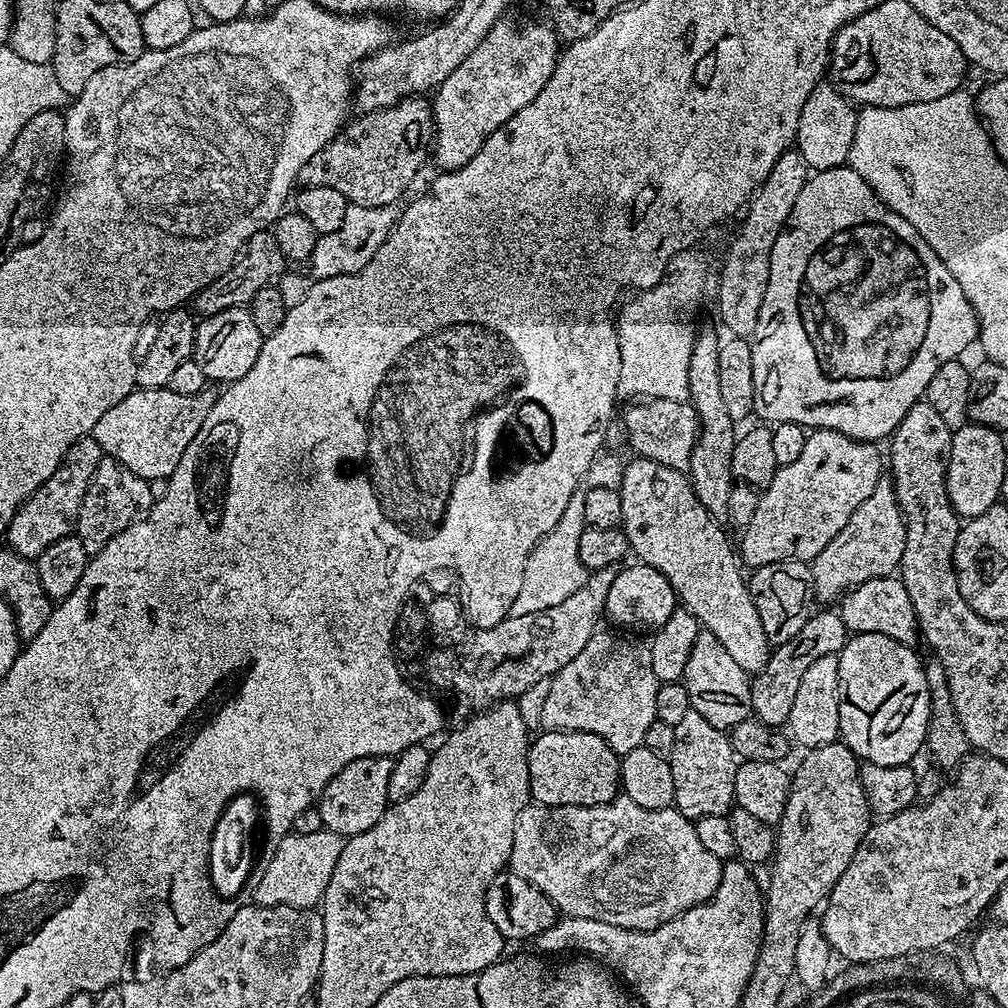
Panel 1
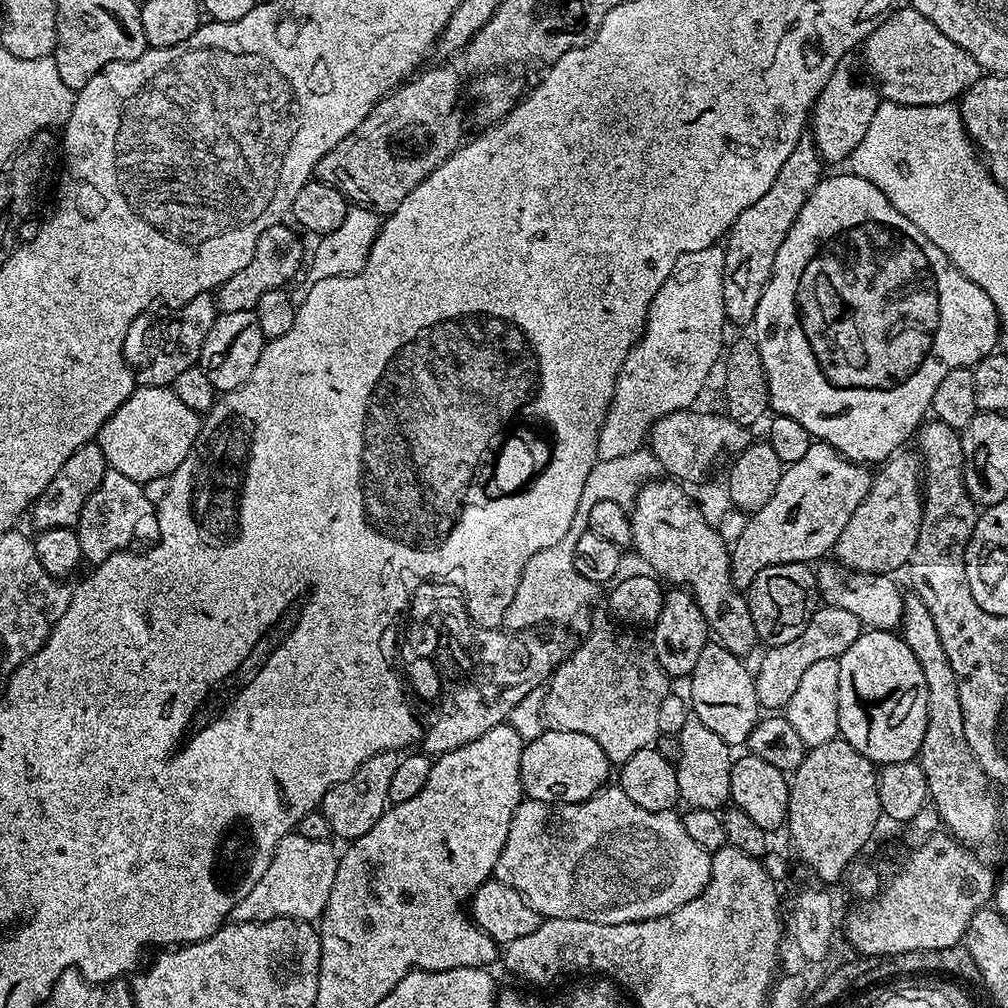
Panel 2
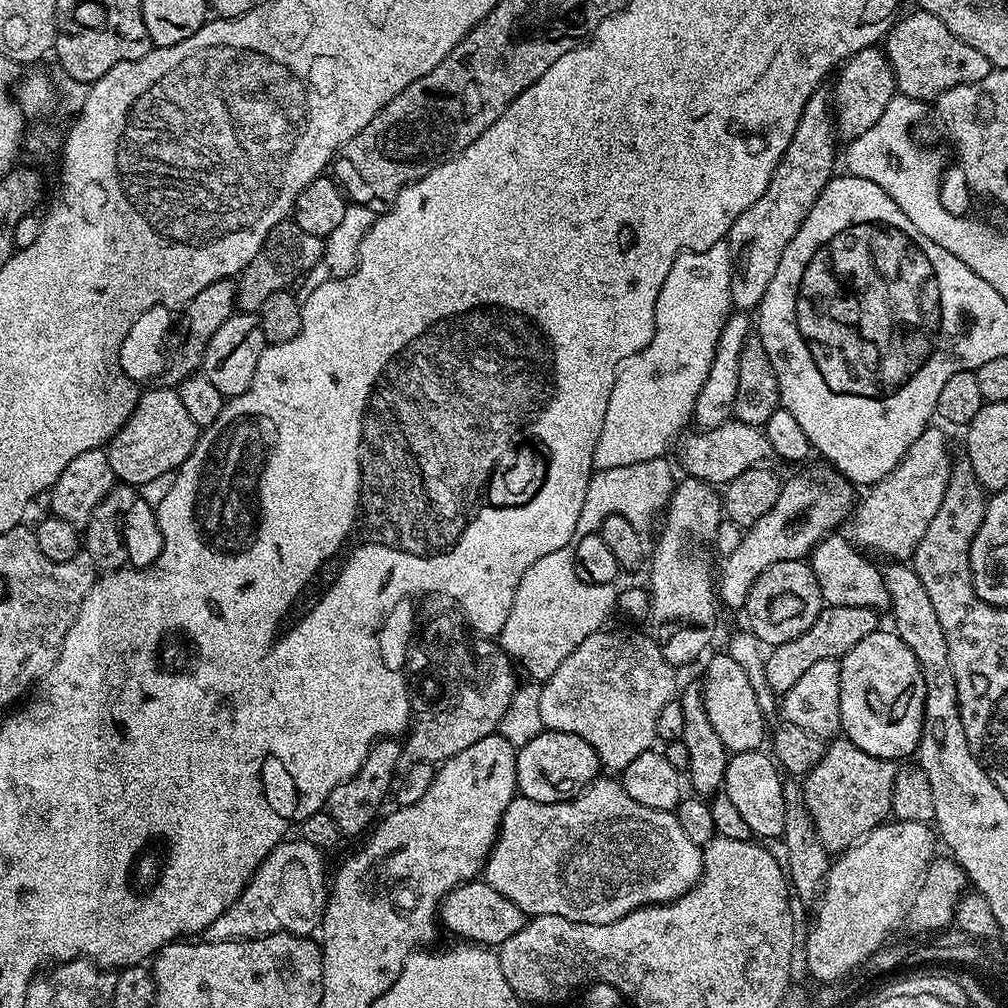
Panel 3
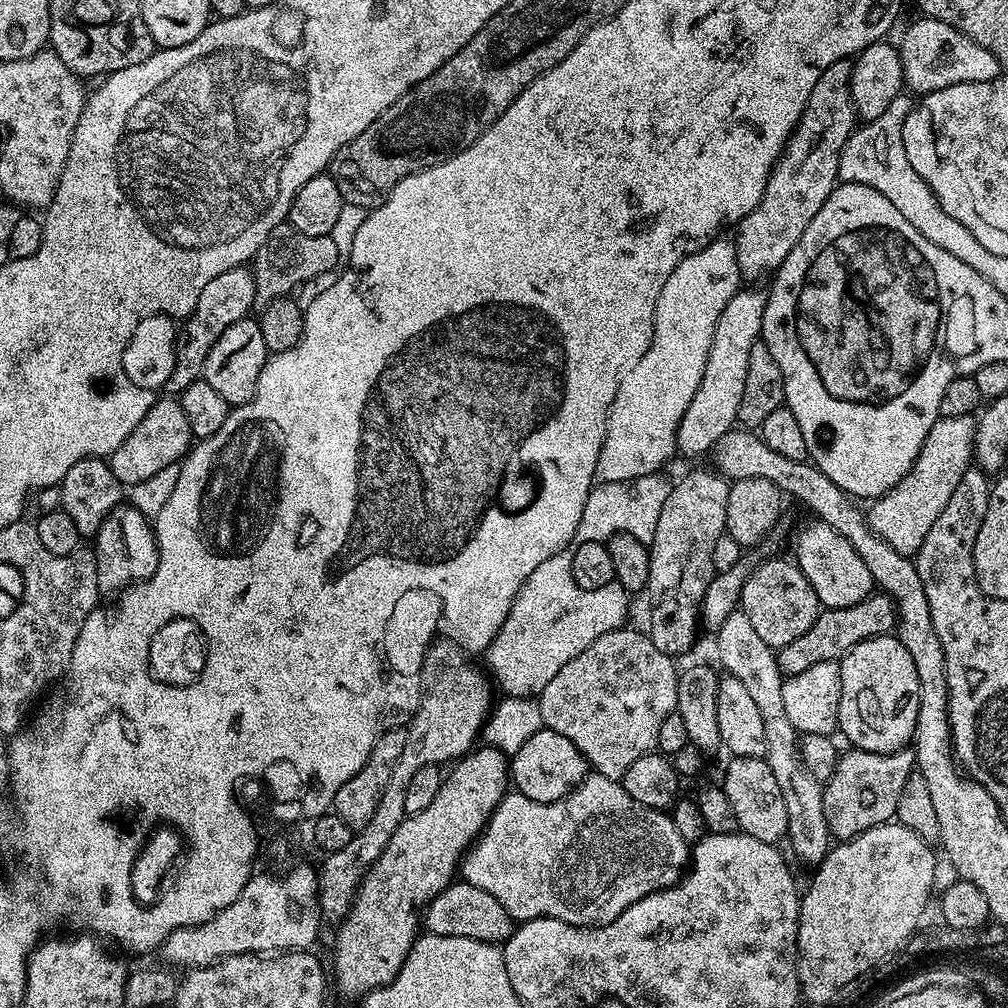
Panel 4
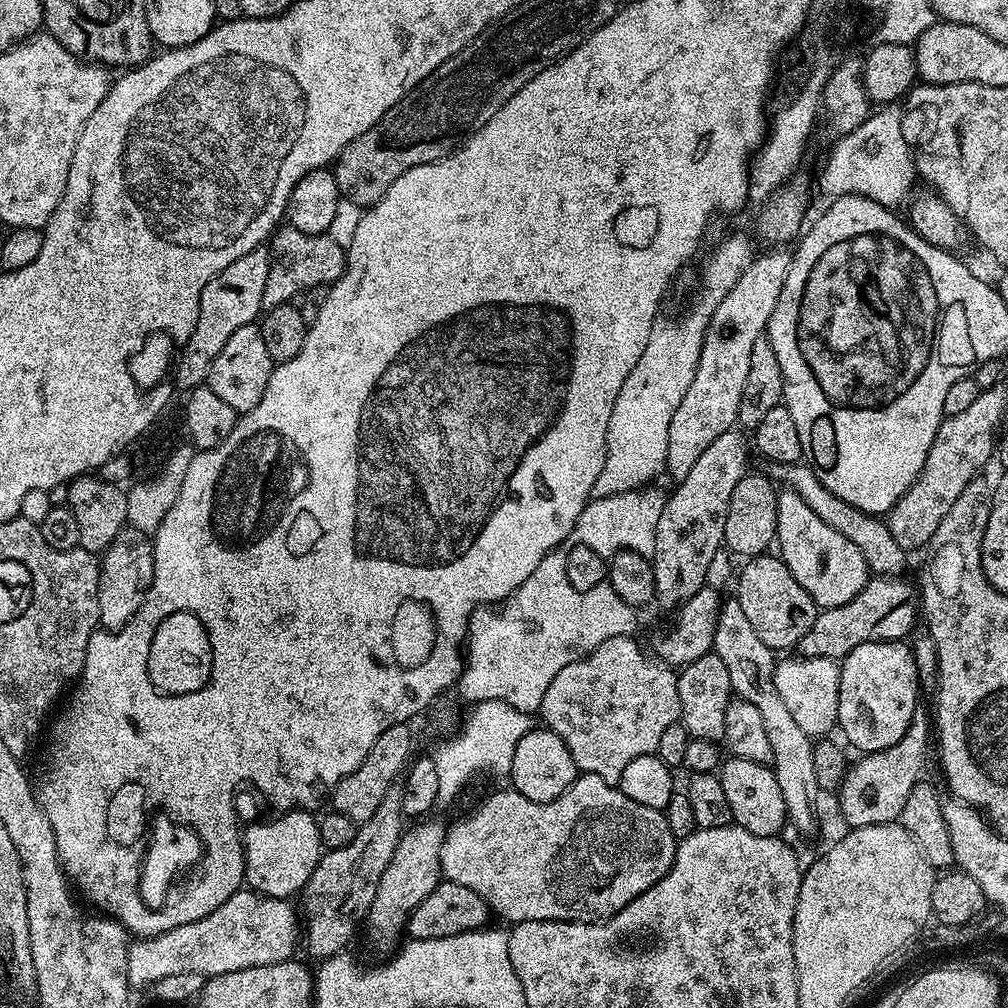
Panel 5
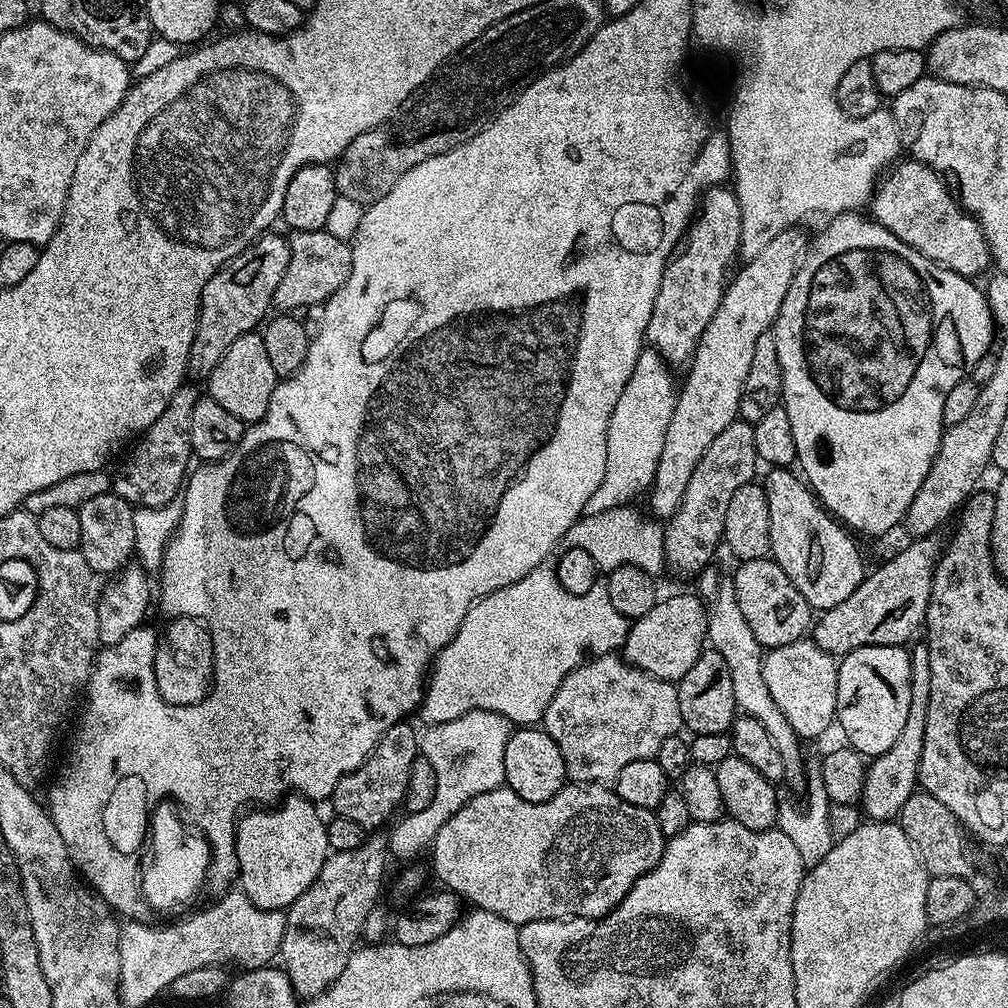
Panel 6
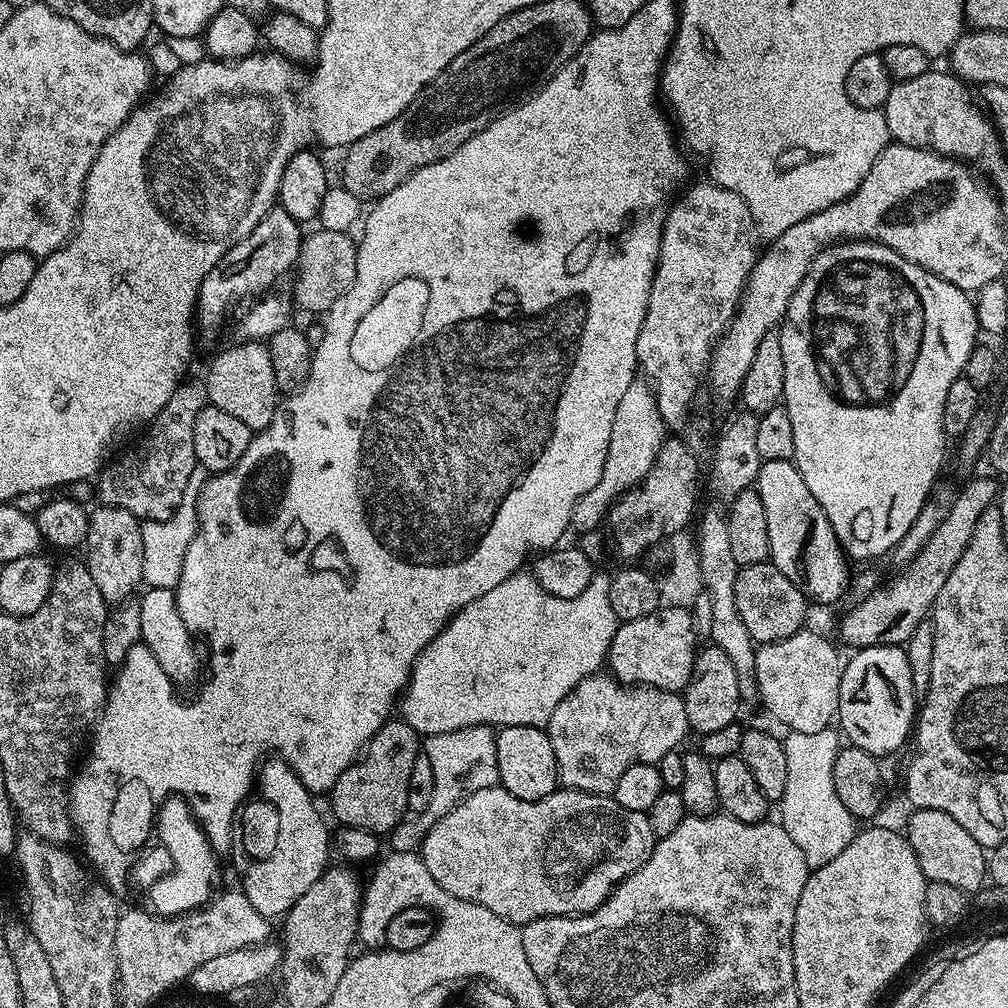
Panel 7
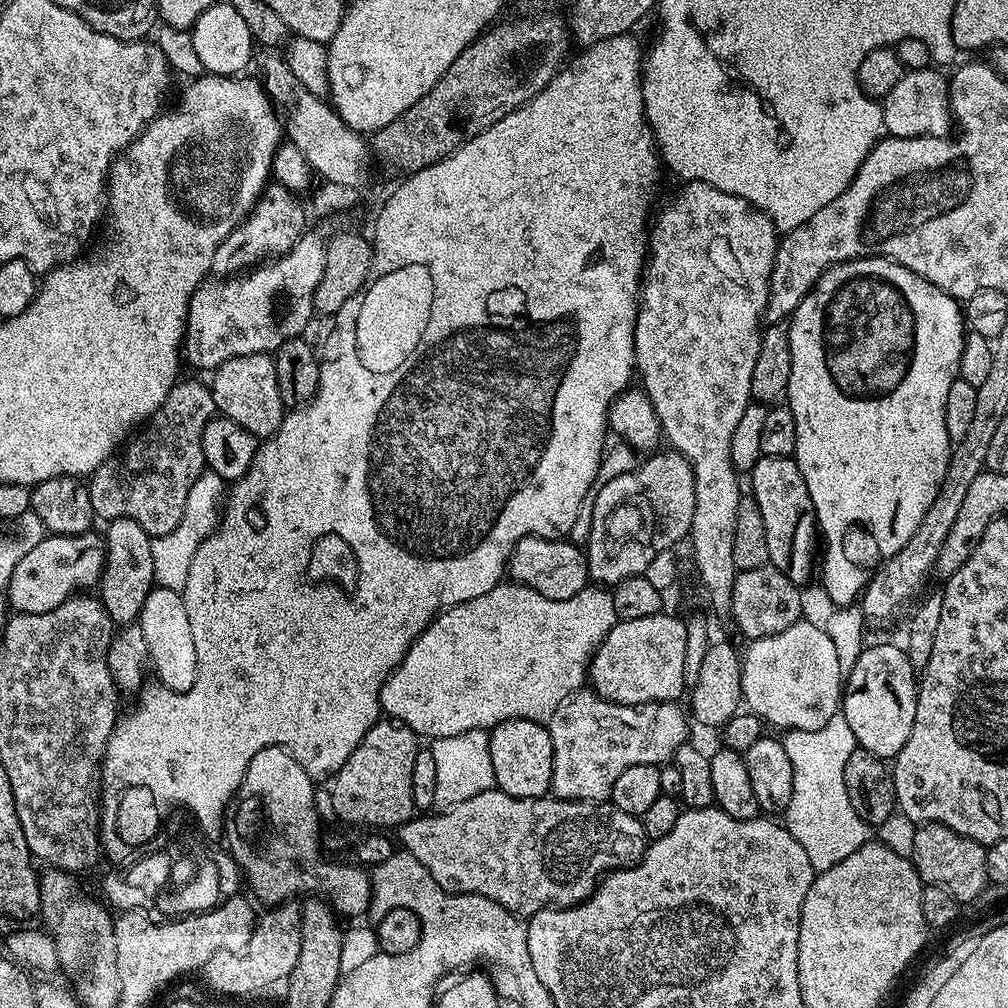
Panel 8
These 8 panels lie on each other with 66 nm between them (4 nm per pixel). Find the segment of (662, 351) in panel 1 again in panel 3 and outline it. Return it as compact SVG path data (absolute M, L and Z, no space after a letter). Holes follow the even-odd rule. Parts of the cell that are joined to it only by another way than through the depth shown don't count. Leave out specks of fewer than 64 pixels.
M721 242L701 252L676 257L658 294L656 329L650 342L638 354L625 360L616 374L614 390L610 390L610 402L606 405L606 418L602 418L602 434L598 438L598 446L594 446L593 469L608 470L663 457L668 452L667 448L671 444L673 447L677 437L689 427L696 411L696 399L698 394L702 394L702 386L706 386L706 378L714 362L722 326L733 311L731 281L732 255L728 252L727 243Z

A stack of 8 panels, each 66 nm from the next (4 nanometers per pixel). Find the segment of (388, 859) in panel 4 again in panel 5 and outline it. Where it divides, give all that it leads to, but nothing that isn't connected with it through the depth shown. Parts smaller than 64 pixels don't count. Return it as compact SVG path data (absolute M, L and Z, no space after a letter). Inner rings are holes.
M428 822L413 823L416 825L413 828L411 825L405 831L400 838L398 850L394 850L394 858L390 858L390 866L382 870L374 902L366 917L368 936L380 948L391 949L401 939L400 932L402 936L410 914L416 909L418 902L422 902L422 898L426 898L426 894L430 894L430 890L434 890L442 879L440 855L446 828L445 825L424 823Z

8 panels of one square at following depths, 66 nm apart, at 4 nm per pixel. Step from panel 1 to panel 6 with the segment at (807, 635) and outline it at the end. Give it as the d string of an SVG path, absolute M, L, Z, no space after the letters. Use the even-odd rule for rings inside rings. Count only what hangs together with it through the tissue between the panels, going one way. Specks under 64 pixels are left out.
M936 534L917 536L911 542L908 542L912 544L906 545L897 556L890 557L885 564L878 565L873 572L871 569L865 575L864 581L858 586L858 590L854 590L854 594L850 594L850 598L838 602L838 606L823 609L815 617L810 629L812 643L818 645L823 652L828 652L834 658L846 657L862 646L907 645L913 639L911 636L924 628L926 610L930 606L930 590L934 582L934 570L940 560L942 551L942 540L940 544L940 538Z

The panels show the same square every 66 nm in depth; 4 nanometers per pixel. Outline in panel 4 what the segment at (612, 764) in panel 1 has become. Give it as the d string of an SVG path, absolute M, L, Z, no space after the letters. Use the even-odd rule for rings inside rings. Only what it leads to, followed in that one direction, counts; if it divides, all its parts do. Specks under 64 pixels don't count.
M541 728L520 750L510 756L510 780L515 791L521 792L534 802L549 804L568 795L589 775L588 763L584 755L570 742L549 728Z

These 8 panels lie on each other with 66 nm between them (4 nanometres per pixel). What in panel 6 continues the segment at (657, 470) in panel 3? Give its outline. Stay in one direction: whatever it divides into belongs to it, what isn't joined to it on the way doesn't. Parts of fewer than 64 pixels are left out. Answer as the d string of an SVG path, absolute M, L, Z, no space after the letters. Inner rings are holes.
M624 505L600 514L581 516L559 540L559 551L586 550L594 556L601 569L611 570L619 565L632 564L654 577L659 577L660 572L667 567L663 525L651 517L644 518L635 508L633 505Z

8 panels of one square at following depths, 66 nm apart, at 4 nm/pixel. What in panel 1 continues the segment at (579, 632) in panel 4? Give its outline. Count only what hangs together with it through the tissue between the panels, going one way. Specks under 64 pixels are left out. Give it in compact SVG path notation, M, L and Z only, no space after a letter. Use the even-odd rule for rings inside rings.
M572 496L566 510L562 512L562 518L558 518L558 526L554 526L554 530L542 537L534 550L530 550L524 563L522 587L518 589L514 606L510 606L508 615L534 614L538 610L558 606L558 602L566 602L566 598L570 598L574 590L587 582L589 569L582 566L576 543L576 536L582 538L583 533L580 529L580 496Z

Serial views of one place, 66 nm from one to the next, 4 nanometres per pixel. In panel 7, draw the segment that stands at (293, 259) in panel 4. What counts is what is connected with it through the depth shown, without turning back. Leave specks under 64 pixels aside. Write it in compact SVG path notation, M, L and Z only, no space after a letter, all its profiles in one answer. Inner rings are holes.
M320 228L303 237L300 242L300 258L298 267L295 269L296 285L290 291L291 299L295 307L304 312L320 312L326 314L354 286L356 277L356 267L358 258L356 250L358 247L355 239L351 240L348 232L339 232L338 230L326 230Z

